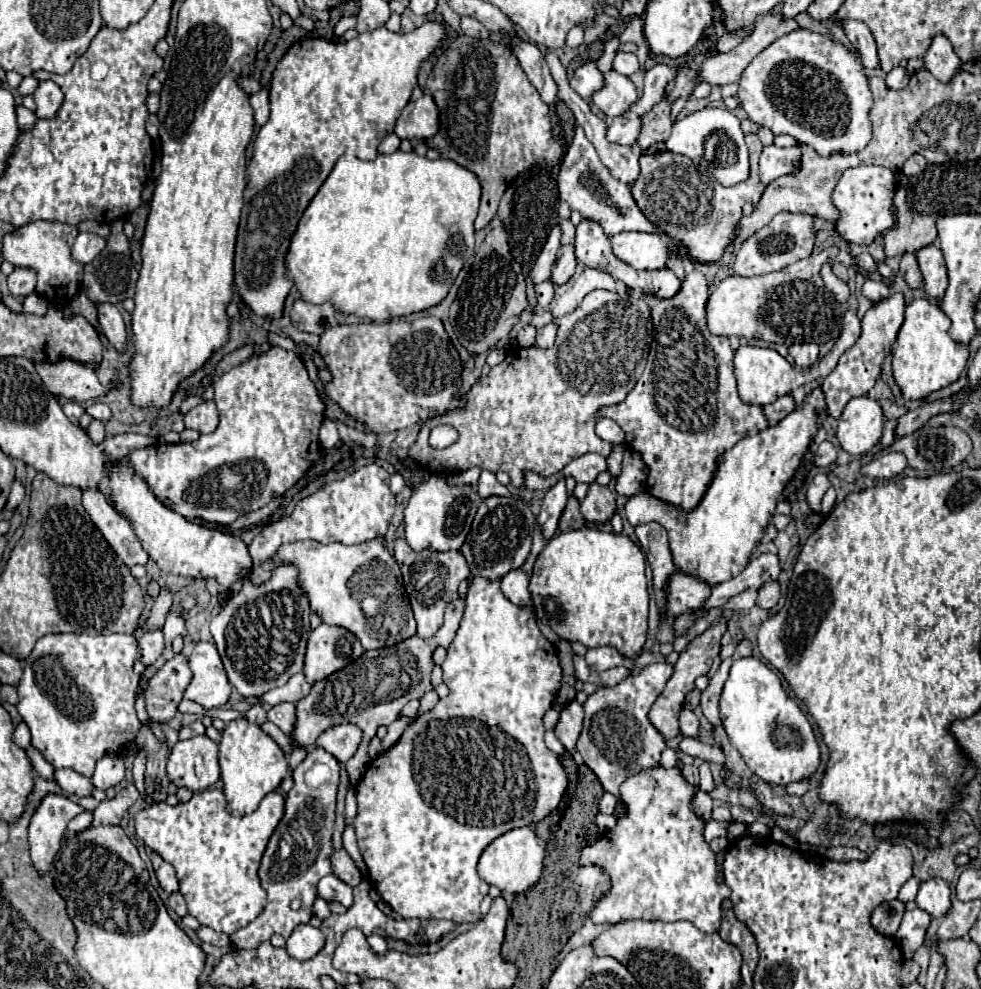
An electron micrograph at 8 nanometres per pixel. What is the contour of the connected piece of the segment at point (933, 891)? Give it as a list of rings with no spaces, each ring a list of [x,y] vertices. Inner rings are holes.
[[[929,878],[921,882],[919,892],[917,892],[917,906],[931,916],[943,916],[951,908],[951,890],[949,884],[943,878]]]

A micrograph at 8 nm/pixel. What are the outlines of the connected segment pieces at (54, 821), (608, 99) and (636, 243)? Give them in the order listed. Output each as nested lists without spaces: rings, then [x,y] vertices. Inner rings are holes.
[[[47,794],[43,798],[29,824],[29,848],[37,874],[49,874],[55,856],[61,850],[67,822],[79,812],[83,812],[83,808],[69,798],[57,794]]]
[[[609,70],[605,74],[605,84],[601,90],[593,94],[593,104],[607,116],[623,116],[627,114],[629,106],[637,100],[637,92],[633,82],[627,76],[621,76],[615,70]]]
[[[621,232],[611,238],[617,258],[637,270],[659,270],[667,266],[669,248],[657,234]]]

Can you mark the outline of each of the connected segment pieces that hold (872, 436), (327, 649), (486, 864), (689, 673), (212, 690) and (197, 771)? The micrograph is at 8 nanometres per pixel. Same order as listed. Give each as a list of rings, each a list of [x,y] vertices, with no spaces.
[[[869,396],[851,398],[837,426],[837,440],[841,448],[855,456],[865,454],[879,442],[881,432],[883,410],[879,402]]]
[[[321,622],[307,642],[305,676],[311,684],[319,682],[357,660],[361,654],[363,648],[349,630]]]
[[[523,826],[517,830],[509,830],[503,836],[495,838],[481,854],[477,872],[479,876],[501,888],[501,892],[509,892],[509,894],[523,894],[525,890],[533,888],[543,872],[543,858],[545,858],[545,846],[539,842],[535,828],[533,826]]]
[[[719,616],[717,624],[709,626],[701,636],[693,638],[693,640],[687,644],[687,648],[679,654],[679,660],[677,660],[677,664],[675,664],[675,668],[673,668],[673,676],[669,678],[669,682],[667,682],[663,694],[655,700],[655,704],[653,704],[651,710],[649,710],[649,720],[651,720],[651,724],[653,724],[665,738],[675,738],[675,736],[679,734],[677,714],[679,714],[681,708],[683,708],[683,700],[685,700],[687,692],[691,692],[691,690],[695,688],[695,678],[705,676],[705,674],[709,672],[713,660],[717,658],[717,654],[719,654],[719,650],[721,650],[721,636],[725,634],[725,630],[727,630],[727,618],[725,618],[725,616]]]
[[[197,642],[193,654],[189,656],[189,666],[193,670],[193,680],[185,690],[185,698],[205,708],[225,706],[229,702],[233,688],[227,680],[227,674],[215,644]]]
[[[195,736],[191,740],[179,740],[173,746],[167,776],[177,788],[189,788],[191,792],[205,790],[219,782],[219,744],[209,736]]]

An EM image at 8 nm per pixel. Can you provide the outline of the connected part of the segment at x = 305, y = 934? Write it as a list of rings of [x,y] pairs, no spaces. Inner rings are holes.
[[[311,924],[297,926],[293,934],[287,938],[287,952],[289,956],[297,960],[309,960],[313,958],[321,946],[325,946],[325,936],[321,934],[319,928],[313,928]]]

